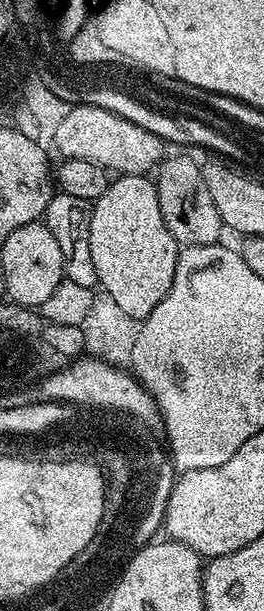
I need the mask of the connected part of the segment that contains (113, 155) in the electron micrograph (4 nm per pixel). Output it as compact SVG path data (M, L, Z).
M72 105L66 119L58 123L54 149L61 153L61 158L86 159L86 163L98 163L98 167L125 177L151 174L166 157L165 142L158 135L146 131L146 127L138 127L138 123L122 119L122 115L112 116L98 108L80 105Z

